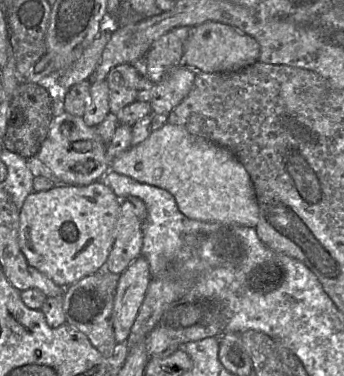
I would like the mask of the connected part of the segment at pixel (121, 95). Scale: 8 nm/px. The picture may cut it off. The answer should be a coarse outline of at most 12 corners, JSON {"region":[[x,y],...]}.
{"region":[[118,65],[105,81],[112,114],[136,102],[141,78],[137,67]]}

